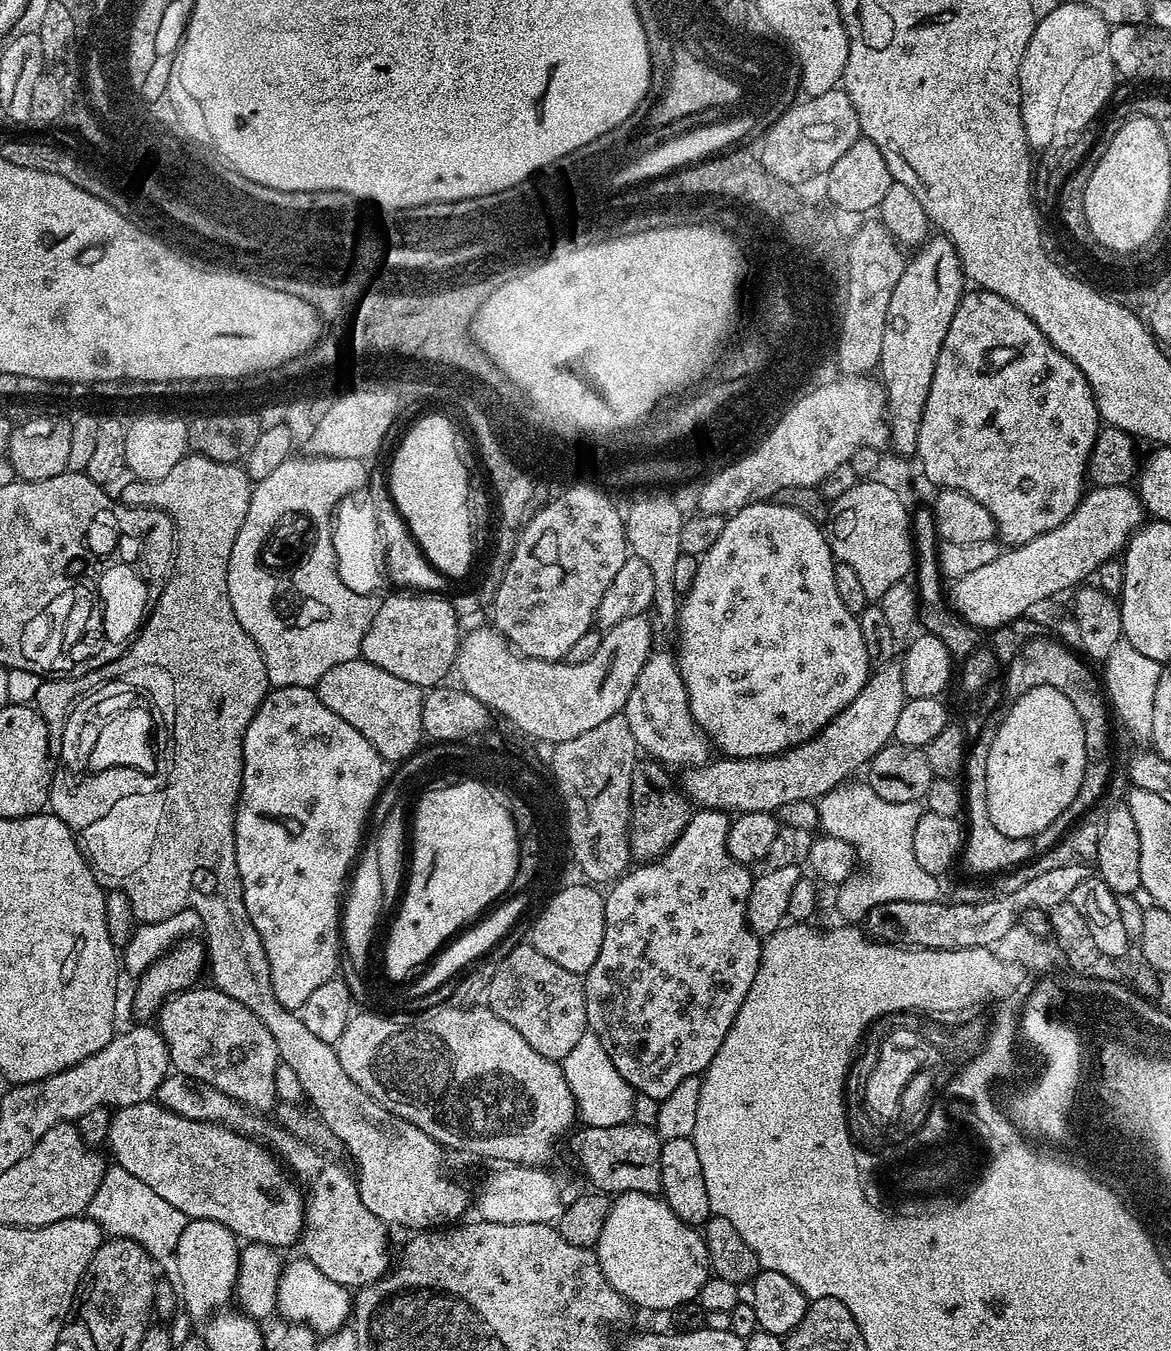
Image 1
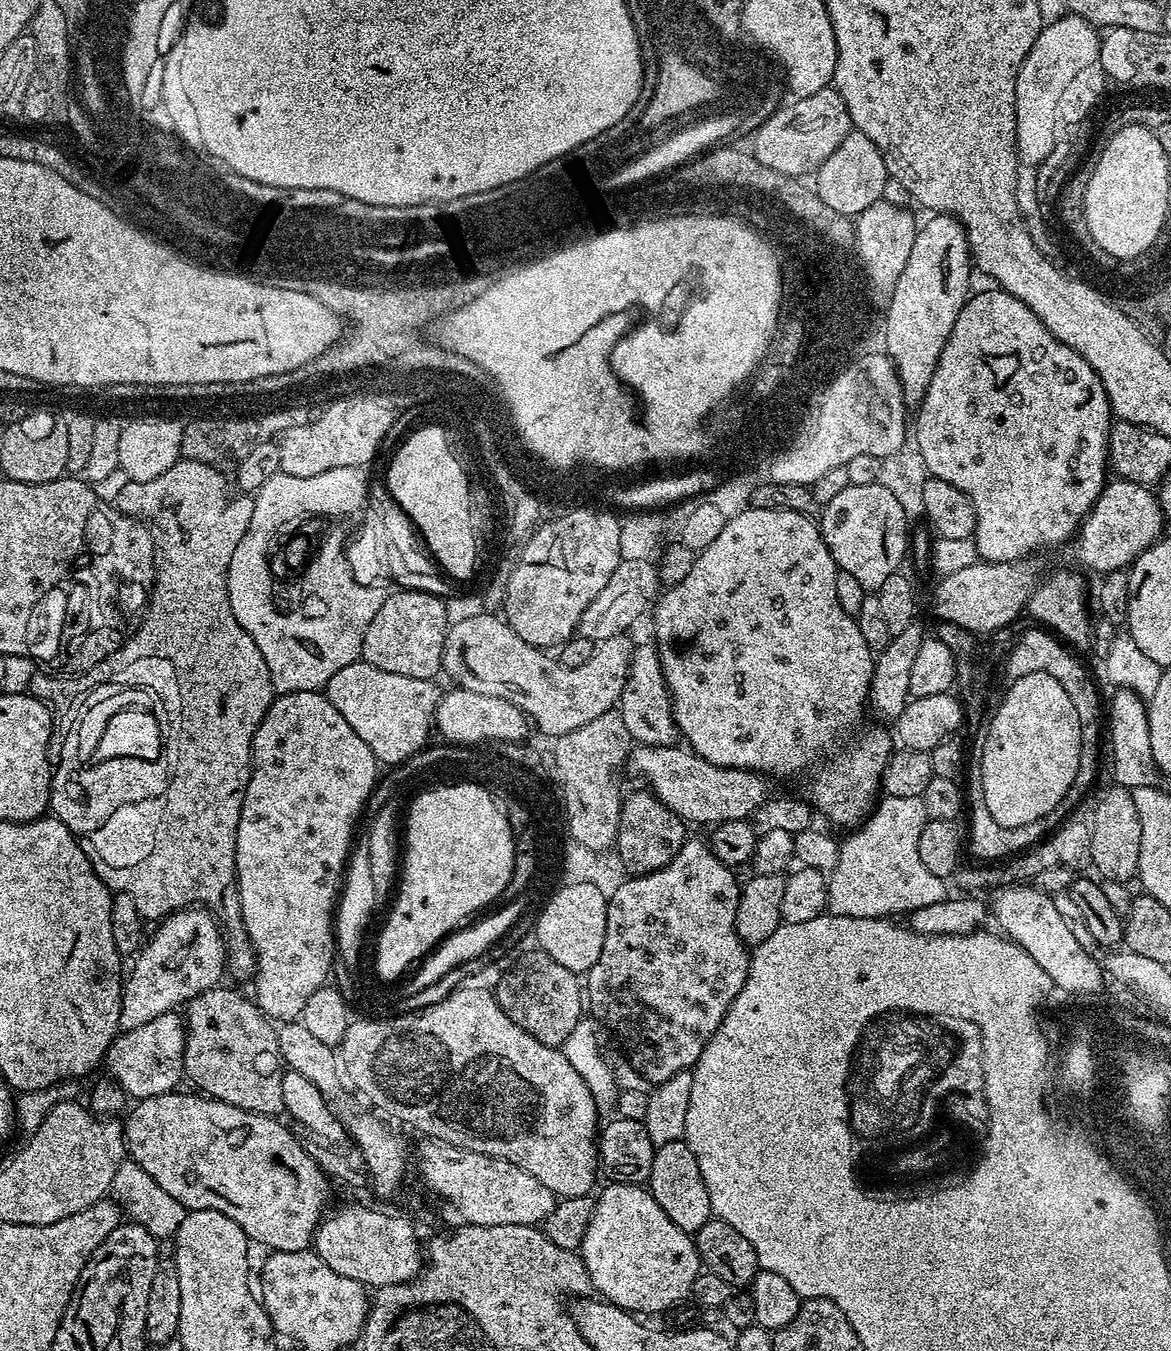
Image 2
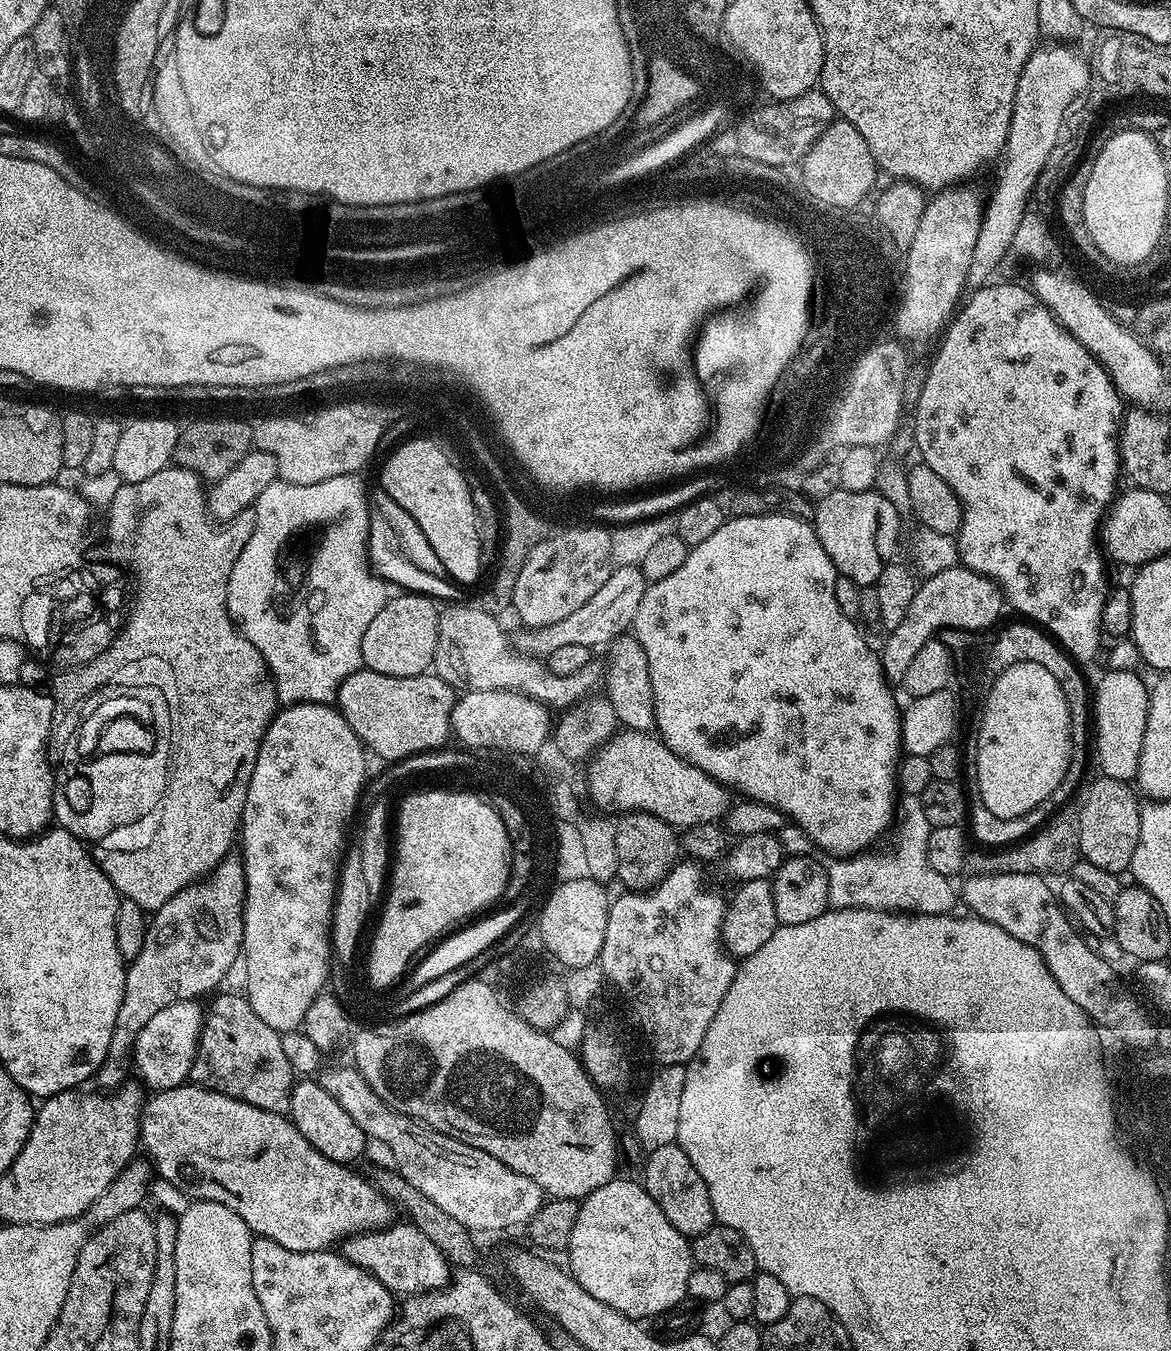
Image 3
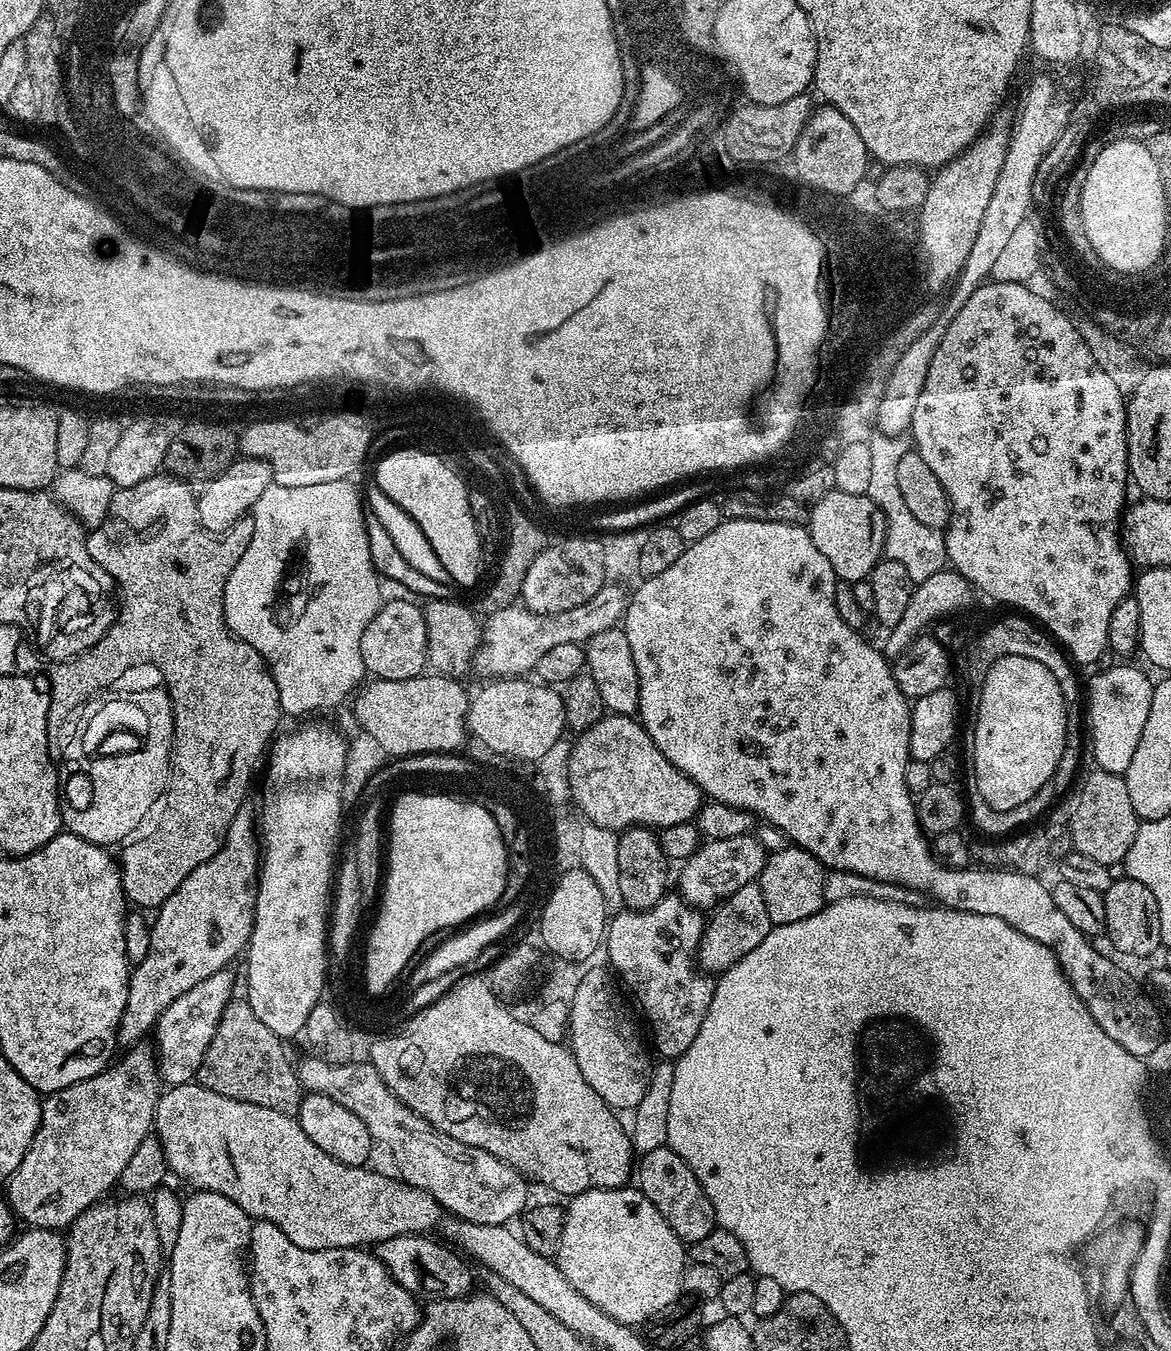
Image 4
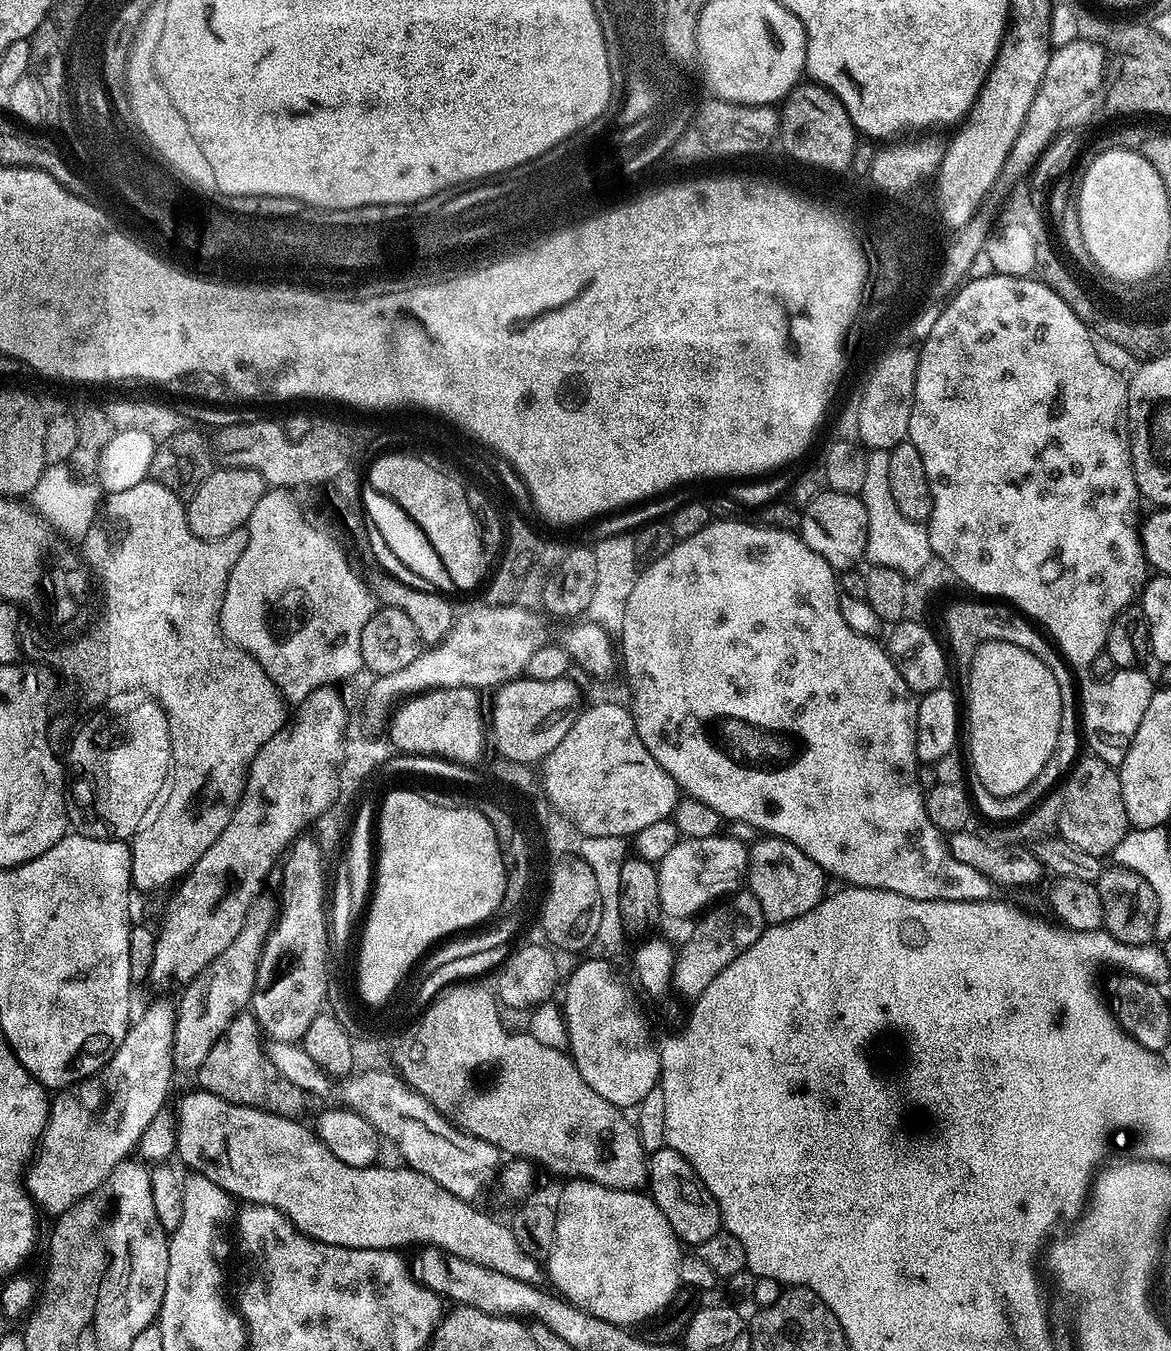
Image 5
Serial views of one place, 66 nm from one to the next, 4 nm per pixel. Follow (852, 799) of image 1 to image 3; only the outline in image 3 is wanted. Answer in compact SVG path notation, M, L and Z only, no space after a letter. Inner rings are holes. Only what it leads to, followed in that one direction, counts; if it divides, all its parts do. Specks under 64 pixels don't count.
M904 796L898 804L898 815L894 820L894 833L896 837L892 840L892 848L888 848L885 852L876 852L877 850L865 850L857 855L849 856L847 858L836 858L827 865L828 870L828 902L832 908L869 908L870 910L878 910L879 912L894 912L897 914L915 914L918 916L943 916L951 913L955 904L958 904L958 892L954 887L952 889L953 881L947 876L938 874L928 865L926 858L926 846L928 839L932 833L930 822L926 822L926 810L922 810L922 802L918 796Z

